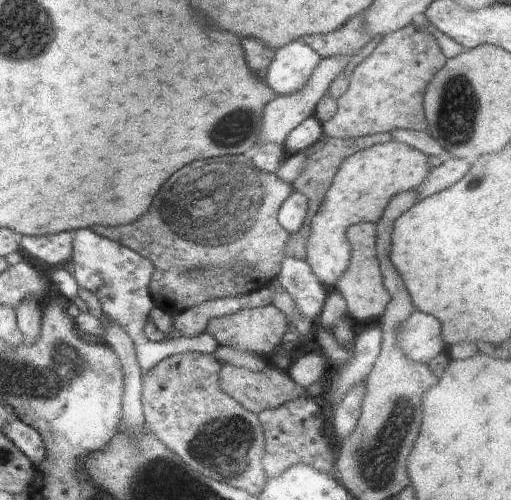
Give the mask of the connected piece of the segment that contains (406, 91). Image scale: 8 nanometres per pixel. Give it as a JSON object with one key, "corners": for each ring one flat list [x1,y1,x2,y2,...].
{"corners":[[414,24,388,34,376,47,369,51,349,70,349,86,337,99,336,115,323,123,323,133,332,138,356,138,394,129,426,129,422,97,428,81,436,71,442,69,446,57,440,51,436,37,426,29,419,29]]}

